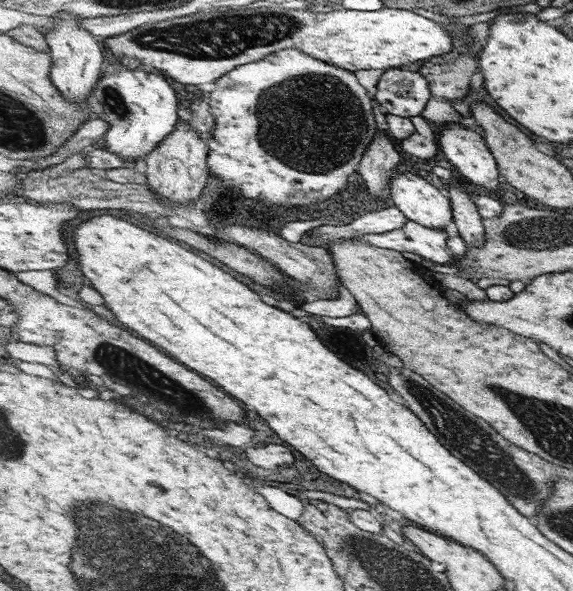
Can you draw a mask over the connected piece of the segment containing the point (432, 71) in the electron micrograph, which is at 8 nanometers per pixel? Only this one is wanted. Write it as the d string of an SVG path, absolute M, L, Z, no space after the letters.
M458 23L453 25L448 32L453 36L454 48L449 53L431 59L425 59L423 65L421 65L421 69L416 70L427 80L432 96L451 101L457 98L465 98L469 94L471 76L479 70L477 68L477 62L479 62L479 46L471 40L470 35L467 35L469 28L470 26Z

